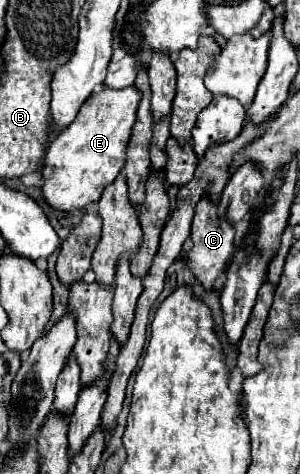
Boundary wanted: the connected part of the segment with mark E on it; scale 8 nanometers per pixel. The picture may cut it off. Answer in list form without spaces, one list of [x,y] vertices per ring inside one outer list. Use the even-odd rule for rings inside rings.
[[[134,86],[122,90],[98,90],[80,108],[78,116],[66,130],[52,138],[42,166],[42,198],[48,206],[74,212],[84,210],[90,202],[98,202],[104,186],[114,182],[126,164],[126,142],[134,126],[140,92]]]

